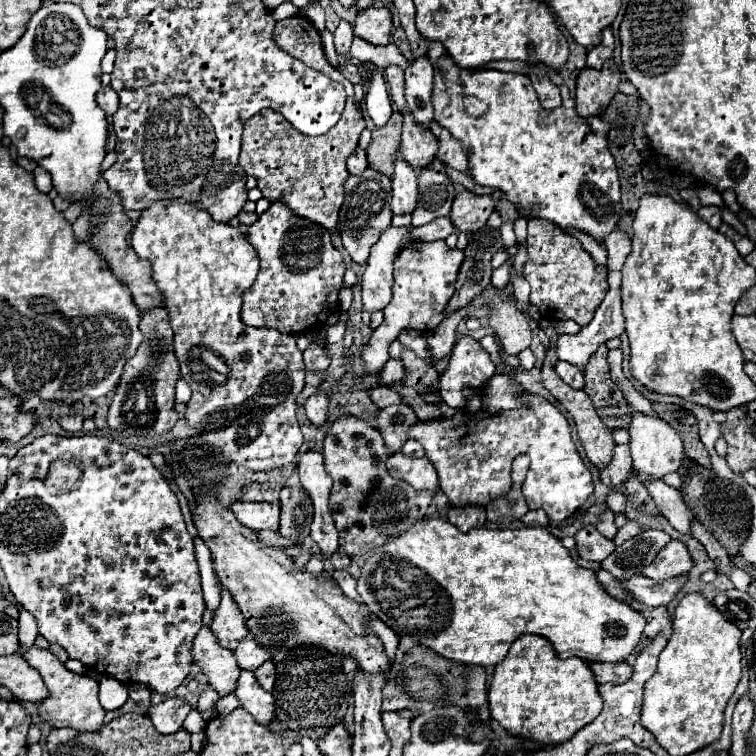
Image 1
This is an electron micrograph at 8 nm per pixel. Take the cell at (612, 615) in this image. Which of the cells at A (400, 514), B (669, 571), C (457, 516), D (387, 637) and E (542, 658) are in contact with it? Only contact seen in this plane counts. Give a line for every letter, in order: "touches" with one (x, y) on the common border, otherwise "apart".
A: touches (394, 535)
B: apart
C: touches (460, 530)
D: touches (386, 625)
E: touches (549, 642)

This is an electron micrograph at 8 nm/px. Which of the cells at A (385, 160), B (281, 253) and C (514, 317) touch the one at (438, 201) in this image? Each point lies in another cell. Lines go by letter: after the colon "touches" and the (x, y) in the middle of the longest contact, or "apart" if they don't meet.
A: apart
B: apart
C: apart

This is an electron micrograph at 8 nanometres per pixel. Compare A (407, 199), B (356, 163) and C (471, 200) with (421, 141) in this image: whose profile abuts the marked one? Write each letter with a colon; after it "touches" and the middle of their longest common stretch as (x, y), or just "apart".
A: touches (407, 163)
B: apart
C: apart

